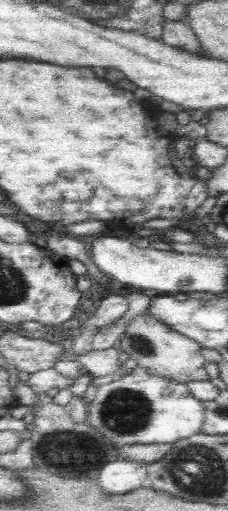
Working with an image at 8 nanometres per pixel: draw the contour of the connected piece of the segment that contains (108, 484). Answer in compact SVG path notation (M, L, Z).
M117 459L103 465L96 480L103 492L121 495L144 485L146 475L145 466L141 462Z

